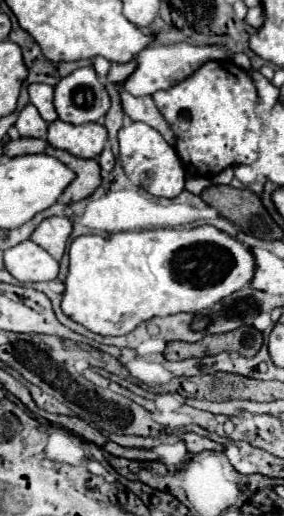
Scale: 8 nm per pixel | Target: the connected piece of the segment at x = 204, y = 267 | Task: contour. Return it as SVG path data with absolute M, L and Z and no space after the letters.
M214 226L116 232L108 240L86 234L72 240L62 310L100 336L124 336L154 316L200 312L250 284L254 256L248 246Z

